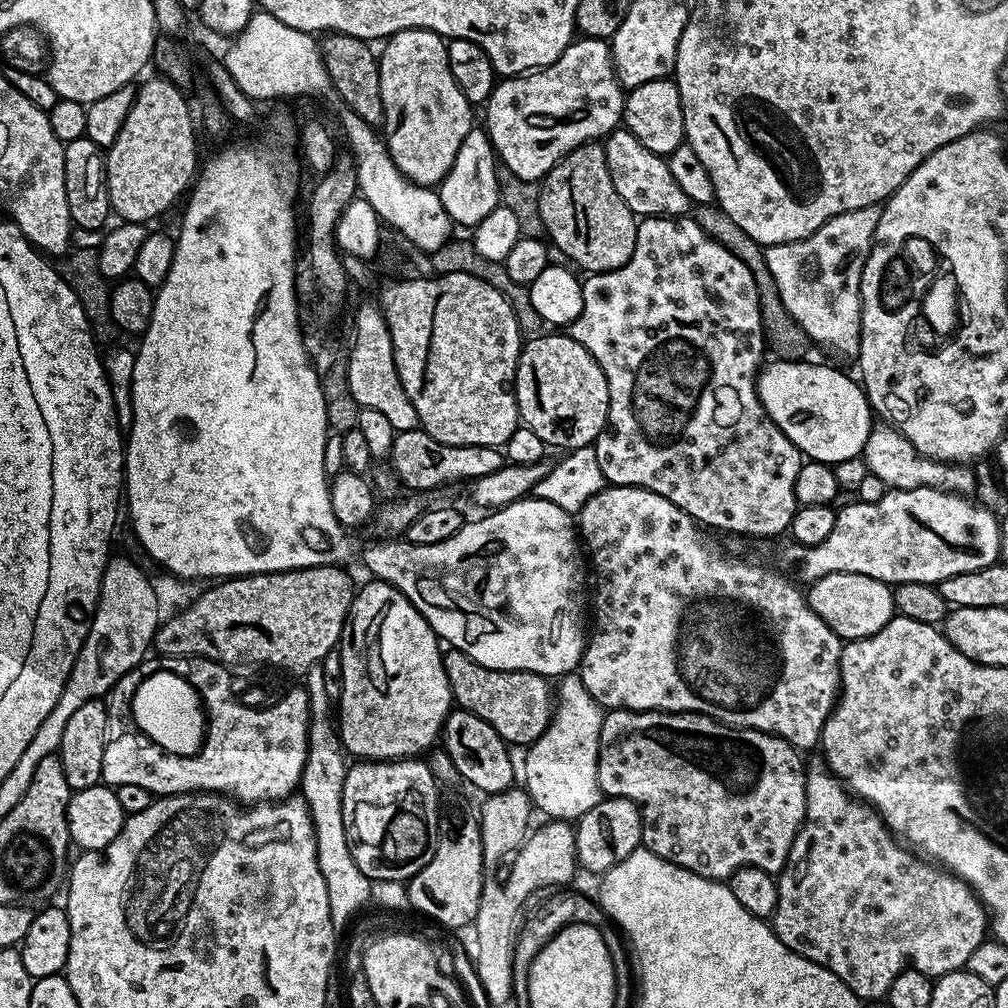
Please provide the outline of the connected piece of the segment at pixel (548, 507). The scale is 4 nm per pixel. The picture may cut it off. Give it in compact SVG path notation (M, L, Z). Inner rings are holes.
M535 498L516 500L504 508L497 508L481 516L484 516L481 520L469 519L460 527L458 534L446 538L446 542L434 542L434 546L409 544L404 538L392 538L389 544L372 544L364 552L364 560L375 579L394 586L424 615L426 622L441 641L449 640L452 643L449 645L455 651L464 652L474 662L503 672L533 672L549 678L563 678L575 673L580 667L580 660L584 657L586 620L584 624L584 616L580 613L580 603L584 600L584 572L580 569L581 549L578 547L578 528L573 517L566 510L562 510L562 506L554 506L554 502Z

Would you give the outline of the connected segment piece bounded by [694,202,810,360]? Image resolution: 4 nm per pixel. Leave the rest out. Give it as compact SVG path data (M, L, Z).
M715 202L695 205L694 218L709 238L718 242L726 250L730 250L730 254L734 254L734 258L746 262L746 270L750 270L750 274L754 274L754 286L758 290L760 321L767 351L778 360L804 360L807 357L808 347L810 347L808 335L806 330L802 330L802 326L798 326L798 322L794 322L790 310L786 310L786 306L778 294L774 274L770 274L770 266L766 266L762 245L754 242L754 238L750 238L750 234L746 234L746 230L742 230L742 226L738 226L738 222L734 222L734 218L730 218L730 214L726 214L726 210L722 210Z

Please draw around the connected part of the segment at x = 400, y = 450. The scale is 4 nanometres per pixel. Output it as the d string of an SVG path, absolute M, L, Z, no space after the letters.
M415 428L396 433L390 463L391 471L396 473L405 489L440 488L443 484L454 483L455 480L471 482L486 474L494 474L494 470L504 467L506 456L500 448L443 444L430 438L428 432Z

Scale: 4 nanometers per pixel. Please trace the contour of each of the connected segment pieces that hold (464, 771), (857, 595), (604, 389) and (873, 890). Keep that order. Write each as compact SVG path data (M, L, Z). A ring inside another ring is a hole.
M453 710L448 713L442 729L442 748L450 754L463 783L473 784L480 794L501 792L513 787L518 772L512 769L512 756L509 745L482 718L472 712Z
M831 572L811 581L806 595L814 614L818 614L818 618L822 618L822 622L826 622L826 626L830 626L830 630L834 630L834 634L844 642L878 634L878 630L882 630L882 626L886 626L896 612L892 588L866 574Z
M541 334L531 337L520 350L520 357L516 363L516 383L514 385L514 391L516 393L516 411L519 419L522 421L523 427L534 430L534 434L538 434L538 438L542 438L542 442L549 449L564 448L560 450L571 450L592 444L600 437L600 433L604 431L608 423L608 383L606 382L606 374L602 374L598 362L594 362L592 355L578 342L574 342L571 335L548 336L548 334Z
M809 767L804 778L804 785L806 786L805 821L800 825L800 832L790 846L788 861L778 874L776 882L778 906L775 914L770 918L772 931L776 933L778 939L786 947L797 952L802 958L806 958L815 964L821 964L824 968L829 968L861 1002L884 1000L890 990L890 982L894 982L894 978L898 978L898 974L906 968L913 968L933 978L945 976L948 972L961 971L967 965L964 963L976 951L976 955L981 951L982 945L985 943L985 941L983 942L984 935L987 937L990 932L990 913L980 903L979 896L972 891L972 887L966 881L960 880L943 867L921 858L915 851L905 847L897 837L892 835L892 831L886 827L879 812L872 805L865 804L863 800L851 795L848 789L840 783L839 778L832 775L827 767L819 767Z

